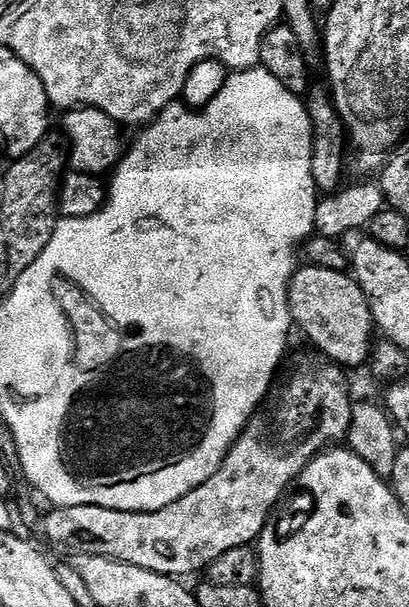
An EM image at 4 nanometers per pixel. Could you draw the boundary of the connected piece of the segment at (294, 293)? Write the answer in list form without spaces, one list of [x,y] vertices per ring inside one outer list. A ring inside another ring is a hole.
[[[305,264],[297,268],[288,286],[288,306],[297,330],[308,336],[308,341],[320,353],[329,357],[333,366],[341,370],[356,369],[369,364],[374,344],[374,326],[370,303],[362,295],[362,287],[347,272],[330,271],[326,267]]]

